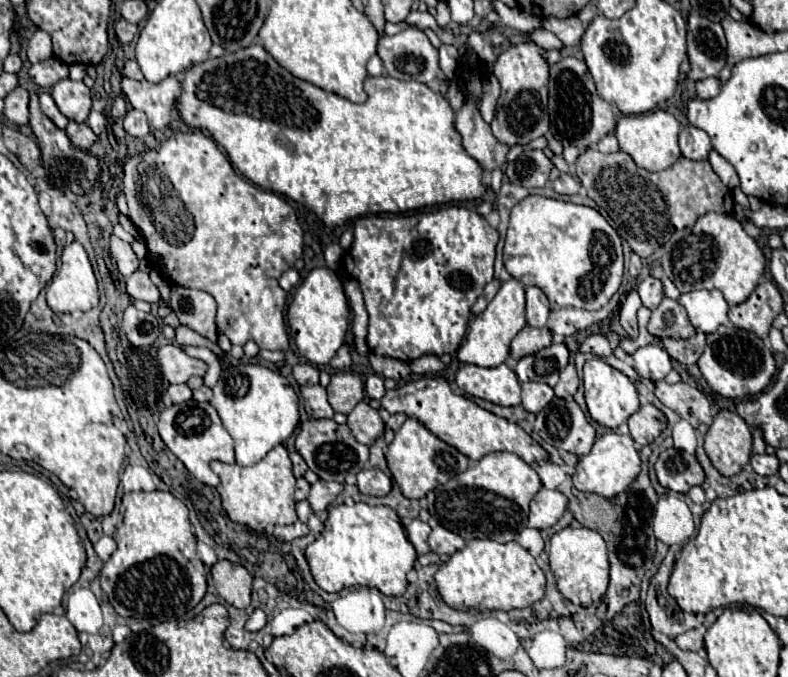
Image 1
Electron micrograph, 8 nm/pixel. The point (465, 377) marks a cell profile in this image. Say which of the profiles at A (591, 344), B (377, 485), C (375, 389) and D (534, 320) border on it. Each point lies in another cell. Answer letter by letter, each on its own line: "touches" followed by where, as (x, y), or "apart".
A: apart
B: apart
C: apart
D: apart

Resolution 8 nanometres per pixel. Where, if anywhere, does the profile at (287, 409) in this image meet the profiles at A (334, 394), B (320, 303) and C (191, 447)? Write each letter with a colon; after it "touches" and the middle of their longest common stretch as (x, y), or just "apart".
A: apart
B: apart
C: touches (224, 428)

